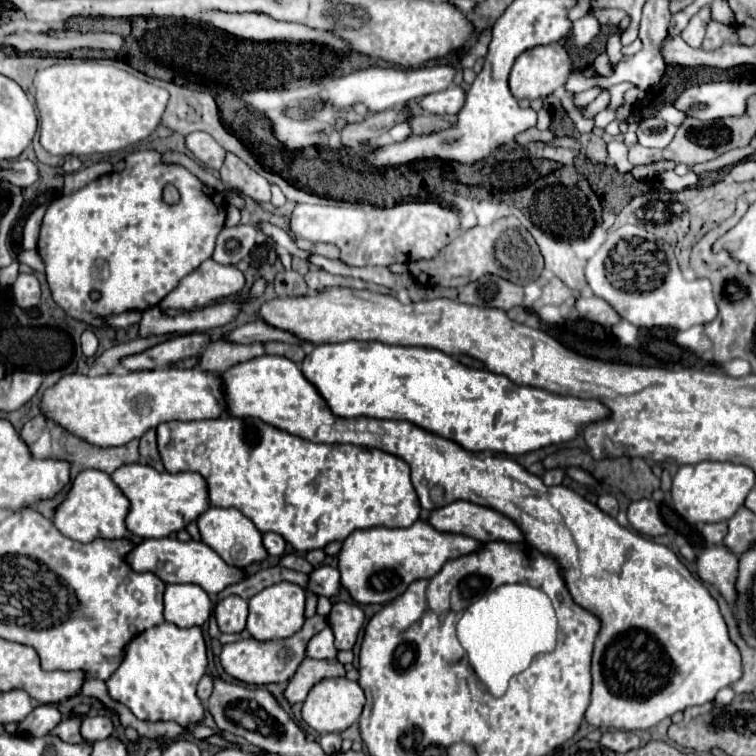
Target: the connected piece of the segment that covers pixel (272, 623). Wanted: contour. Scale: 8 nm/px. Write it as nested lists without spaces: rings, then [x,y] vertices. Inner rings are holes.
[[[273,583],[271,587],[265,587],[257,595],[249,599],[249,617],[247,617],[247,631],[257,641],[269,641],[269,639],[283,639],[293,633],[297,633],[305,621],[305,591],[295,583]]]

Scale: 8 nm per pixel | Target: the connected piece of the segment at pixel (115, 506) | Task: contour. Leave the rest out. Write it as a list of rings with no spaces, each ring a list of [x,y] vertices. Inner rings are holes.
[[[85,469],[77,475],[73,481],[67,499],[57,507],[53,523],[55,527],[69,539],[79,543],[91,543],[97,537],[103,539],[129,539],[137,543],[137,537],[129,533],[125,525],[125,517],[129,513],[131,505],[129,499],[123,495],[123,491],[113,483],[109,475],[97,469]]]

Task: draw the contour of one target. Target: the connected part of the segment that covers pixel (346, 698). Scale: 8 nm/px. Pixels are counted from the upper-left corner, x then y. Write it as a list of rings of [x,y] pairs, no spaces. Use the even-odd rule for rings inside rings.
[[[335,677],[335,679],[323,679],[319,681],[307,695],[301,715],[307,721],[309,727],[313,727],[315,731],[323,733],[341,733],[347,727],[351,727],[353,723],[357,723],[361,711],[365,705],[365,695],[359,687],[357,681],[349,681],[347,677]]]

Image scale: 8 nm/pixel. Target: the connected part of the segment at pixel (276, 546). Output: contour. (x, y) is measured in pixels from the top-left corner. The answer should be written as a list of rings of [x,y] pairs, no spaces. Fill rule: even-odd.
[[[265,533],[263,535],[263,543],[265,543],[265,549],[269,551],[269,555],[275,555],[275,557],[281,557],[287,549],[287,543],[281,535],[277,533]]]

